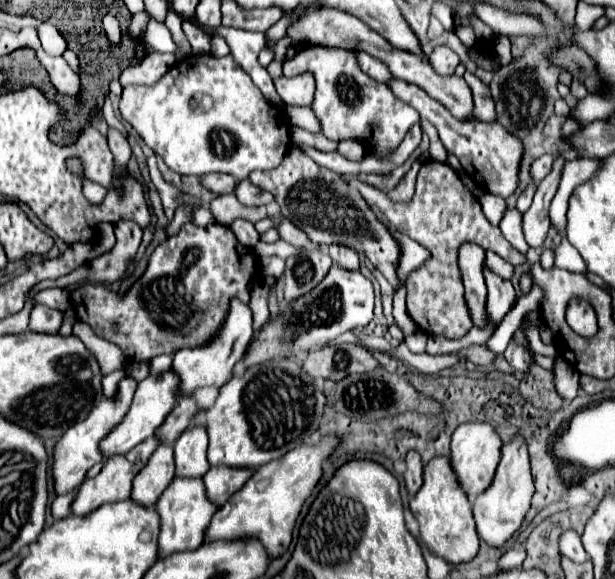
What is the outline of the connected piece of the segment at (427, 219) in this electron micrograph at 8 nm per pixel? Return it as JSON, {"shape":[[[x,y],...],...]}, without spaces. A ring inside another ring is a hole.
{"shape":[[[427,160],[421,166],[415,196],[409,202],[393,202],[387,198],[385,192],[361,182],[359,178],[351,178],[349,184],[361,192],[367,204],[385,212],[389,224],[395,230],[419,242],[431,252],[433,258],[407,276],[407,312],[425,334],[443,334],[447,338],[459,338],[465,336],[473,326],[471,318],[467,318],[461,270],[457,264],[457,252],[463,242],[475,242],[485,250],[493,250],[513,266],[521,266],[527,262],[521,252],[517,252],[515,248],[511,248],[511,244],[507,244],[507,240],[503,240],[499,228],[489,224],[479,206],[479,200],[467,190],[457,172],[443,162]]]}

